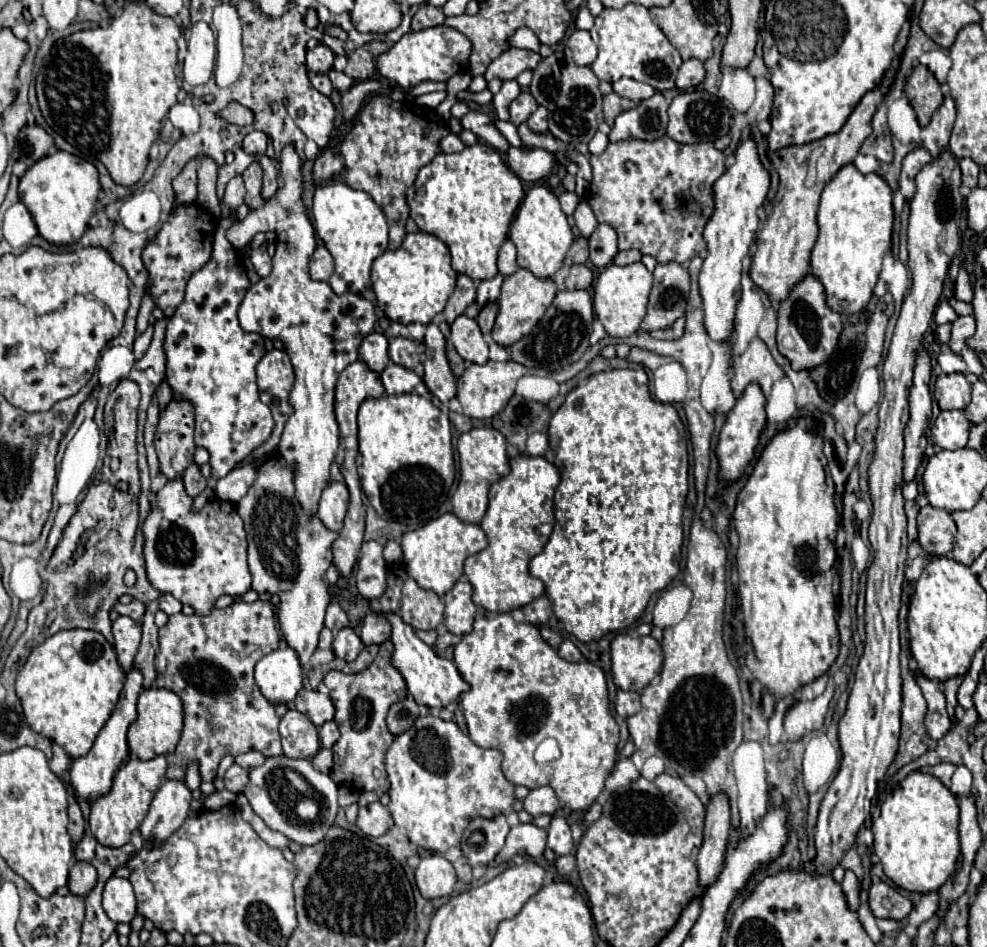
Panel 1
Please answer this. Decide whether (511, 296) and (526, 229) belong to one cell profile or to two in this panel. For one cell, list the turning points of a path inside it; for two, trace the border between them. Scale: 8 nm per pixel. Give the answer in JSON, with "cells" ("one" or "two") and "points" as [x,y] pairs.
{"cells":"two","points":[[519,268],[528,269],[528,271],[530,271],[532,275],[538,277],[538,279],[553,279]]}

